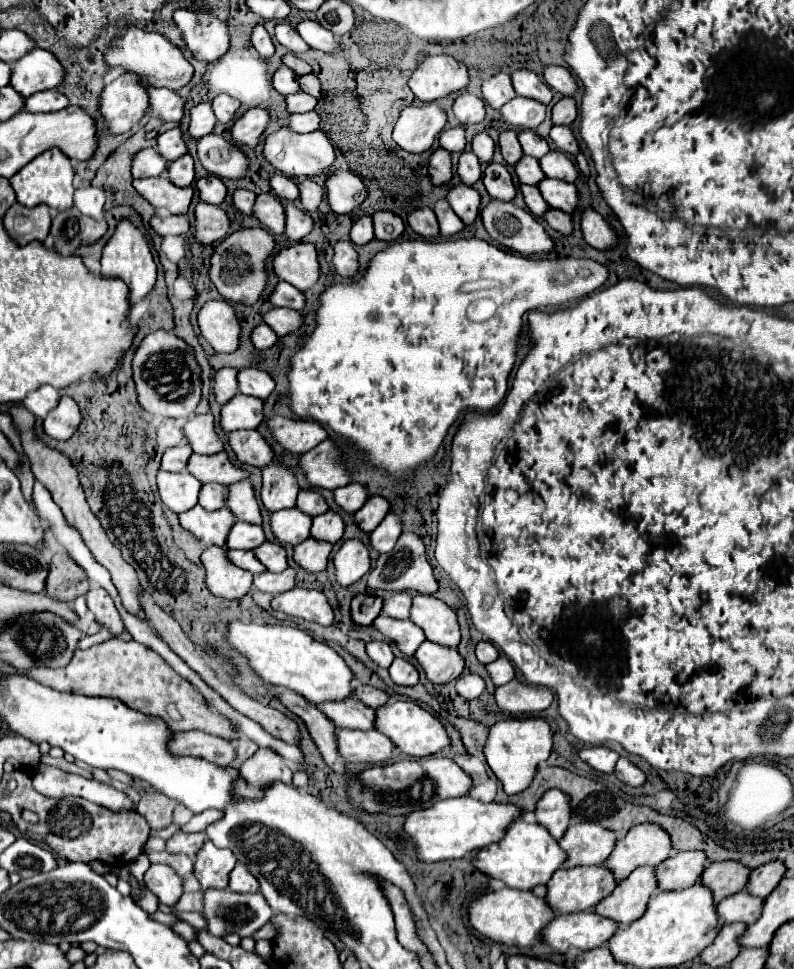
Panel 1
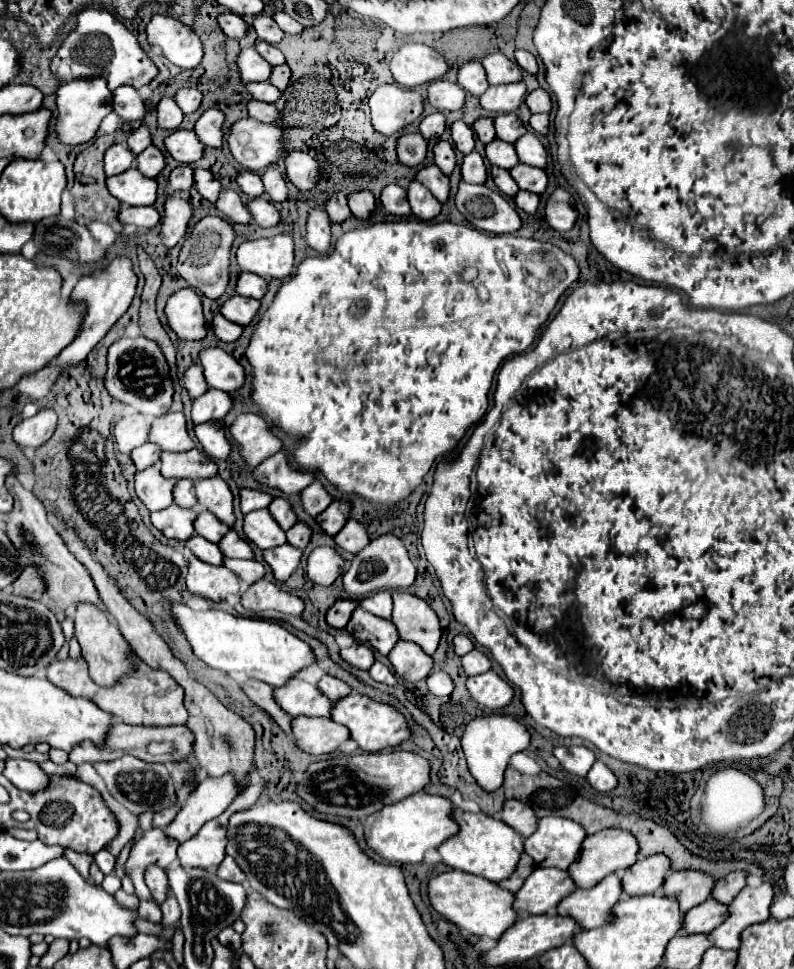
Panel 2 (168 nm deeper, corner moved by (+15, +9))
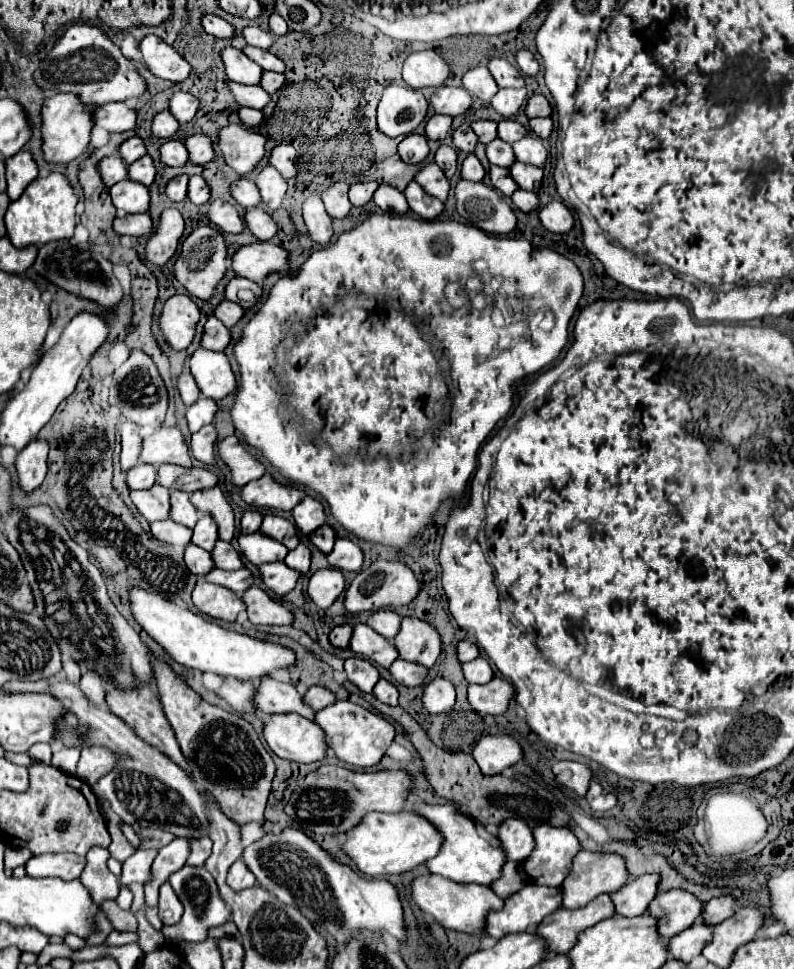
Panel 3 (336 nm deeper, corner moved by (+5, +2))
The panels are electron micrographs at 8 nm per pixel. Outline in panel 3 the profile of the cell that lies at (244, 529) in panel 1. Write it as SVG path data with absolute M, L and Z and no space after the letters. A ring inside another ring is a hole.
M200 516L196 528L194 528L194 536L192 536L192 542L196 546L202 546L204 550L212 550L214 544L218 540L218 526L214 526L212 518L210 516Z

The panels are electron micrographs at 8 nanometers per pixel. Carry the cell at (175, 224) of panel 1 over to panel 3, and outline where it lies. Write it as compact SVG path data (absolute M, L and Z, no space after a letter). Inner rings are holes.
M148 212L138 214L126 214L126 216L118 216L114 220L114 230L124 236L150 236L152 234L152 218Z

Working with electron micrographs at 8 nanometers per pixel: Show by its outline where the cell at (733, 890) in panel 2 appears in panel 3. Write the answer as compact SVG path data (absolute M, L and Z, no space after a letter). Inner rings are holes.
M724 894L724 896L718 896L718 898L712 898L706 906L704 906L704 912L702 912L702 920L710 926L716 926L720 922L724 922L726 918L734 916L736 914L736 908L738 908L738 902L732 894Z

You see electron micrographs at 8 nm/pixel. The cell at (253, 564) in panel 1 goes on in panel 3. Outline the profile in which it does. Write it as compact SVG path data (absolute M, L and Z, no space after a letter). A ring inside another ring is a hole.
M188 544L186 546L184 562L186 562L186 566L188 566L190 572L202 574L202 576L208 574L214 568L214 560L210 558L210 552L208 550L202 550L200 546L194 546L194 544Z

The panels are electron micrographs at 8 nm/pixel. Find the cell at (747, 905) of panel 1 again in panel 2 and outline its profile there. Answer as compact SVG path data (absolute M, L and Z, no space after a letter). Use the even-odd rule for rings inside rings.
M708 897L700 907L694 907L684 915L682 931L684 935L698 935L698 933L708 935L712 929L724 923L724 915L728 915L726 905L720 905L712 897Z

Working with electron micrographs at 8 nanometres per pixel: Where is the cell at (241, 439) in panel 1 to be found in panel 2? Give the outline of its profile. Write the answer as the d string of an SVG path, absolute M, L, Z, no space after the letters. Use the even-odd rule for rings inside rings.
M208 421L194 425L194 435L200 441L206 455L214 459L228 459L230 455L230 443L226 439L224 425L218 421Z

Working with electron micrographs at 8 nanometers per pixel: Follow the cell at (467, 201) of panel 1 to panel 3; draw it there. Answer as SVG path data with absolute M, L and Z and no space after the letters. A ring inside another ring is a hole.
M426 164L414 178L418 184L422 184L422 188L430 194L436 196L440 202L446 202L448 198L448 190L450 190L450 182L448 178L442 174L442 168L436 164Z

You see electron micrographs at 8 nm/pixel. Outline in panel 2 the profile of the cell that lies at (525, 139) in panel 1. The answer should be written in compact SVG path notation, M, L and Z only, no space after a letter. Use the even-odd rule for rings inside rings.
M514 113L498 115L494 119L494 129L496 129L496 137L506 143L514 143L518 137L522 137L526 133L526 127Z

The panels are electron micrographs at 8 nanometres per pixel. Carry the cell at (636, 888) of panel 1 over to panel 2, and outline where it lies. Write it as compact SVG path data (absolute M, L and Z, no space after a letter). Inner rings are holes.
M612 873L598 885L590 889L576 889L572 895L564 897L558 903L556 913L574 919L580 929L600 927L600 923L604 923L604 913L608 915L608 911L612 911L620 893L620 875Z

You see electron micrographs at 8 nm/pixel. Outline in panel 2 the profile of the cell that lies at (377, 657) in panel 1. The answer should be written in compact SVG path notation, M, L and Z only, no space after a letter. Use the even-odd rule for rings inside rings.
M354 643L354 645L348 647L348 649L340 649L340 657L342 657L348 665L352 665L352 667L356 667L356 669L364 669L364 671L368 671L370 665L374 663L372 649L370 649L370 647L364 647L364 643Z

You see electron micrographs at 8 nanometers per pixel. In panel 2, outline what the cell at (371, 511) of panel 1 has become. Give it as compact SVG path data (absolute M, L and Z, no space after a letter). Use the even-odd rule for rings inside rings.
M334 501L324 513L316 517L316 523L322 527L326 535L336 535L348 521L348 513L350 513L350 505L346 501Z

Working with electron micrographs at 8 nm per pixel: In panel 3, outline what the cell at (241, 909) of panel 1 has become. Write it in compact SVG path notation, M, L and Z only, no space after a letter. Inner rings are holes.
M184 866L182 870L174 872L168 882L172 884L174 892L178 894L180 902L184 904L184 916L182 920L172 928L162 928L162 934L170 940L186 938L188 942L204 942L208 938L208 930L222 926L230 920L230 908L226 902L222 902L222 896L218 894L218 884L214 876L204 866Z

